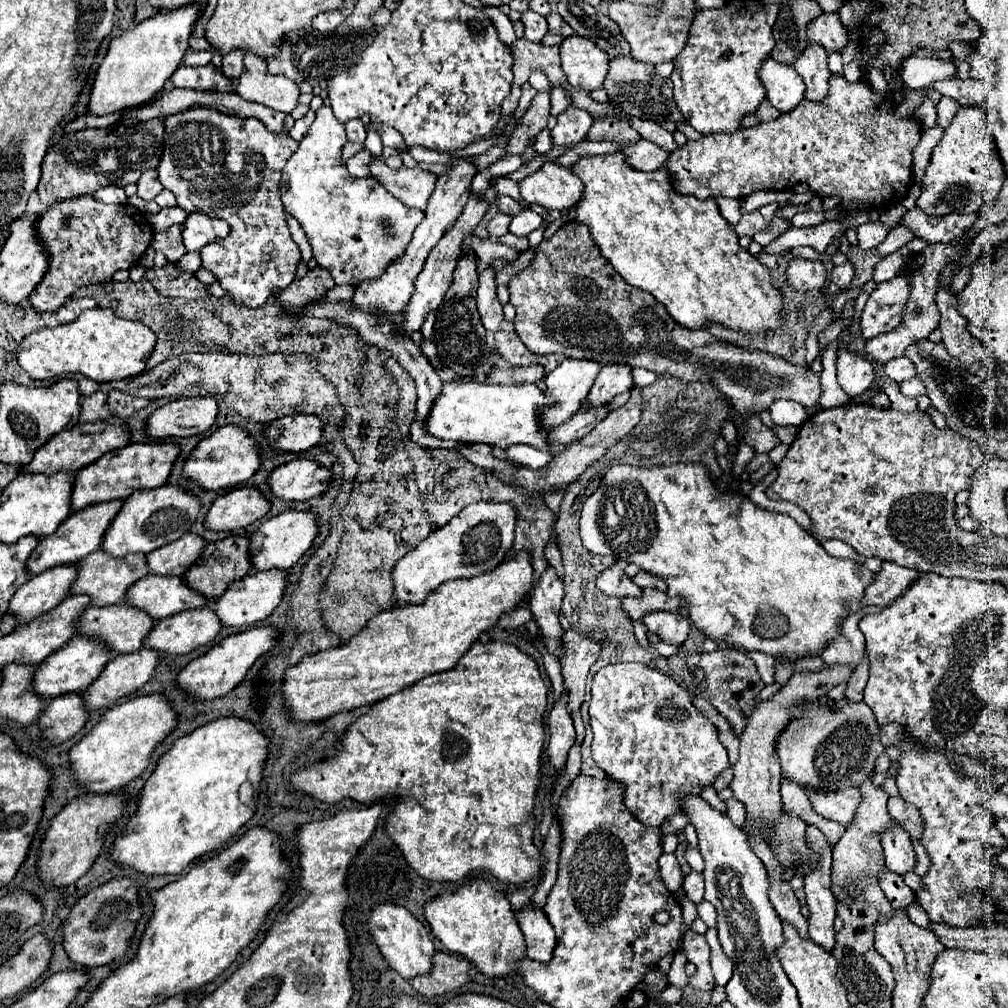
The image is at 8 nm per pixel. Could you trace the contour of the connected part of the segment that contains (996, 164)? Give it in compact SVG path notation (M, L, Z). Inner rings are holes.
M964 104L944 130L942 140L934 146L926 168L922 194L916 202L930 216L946 214L978 214L988 202L994 202L1006 182L1004 162L998 146L988 130L986 110L982 104Z

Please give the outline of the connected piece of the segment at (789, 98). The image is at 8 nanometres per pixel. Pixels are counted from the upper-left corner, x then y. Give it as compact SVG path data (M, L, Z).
M766 58L758 70L758 76L766 88L766 98L780 112L790 112L804 98L806 86L788 64Z

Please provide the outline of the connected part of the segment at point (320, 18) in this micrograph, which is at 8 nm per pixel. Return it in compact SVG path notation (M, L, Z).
M340 11L324 12L313 18L312 27L319 32L333 32L344 20Z

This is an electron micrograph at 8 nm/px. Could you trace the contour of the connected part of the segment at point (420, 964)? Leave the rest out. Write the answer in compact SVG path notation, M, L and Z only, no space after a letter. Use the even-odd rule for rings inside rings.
M384 902L378 904L370 916L368 916L368 928L370 934L376 942L376 946L380 948L384 960L406 980L414 978L416 974L426 974L432 968L432 954L434 954L434 942L430 938L430 934L426 932L424 924L420 920L416 920L412 916L412 912L408 912L404 906L400 904L392 904L392 902Z

